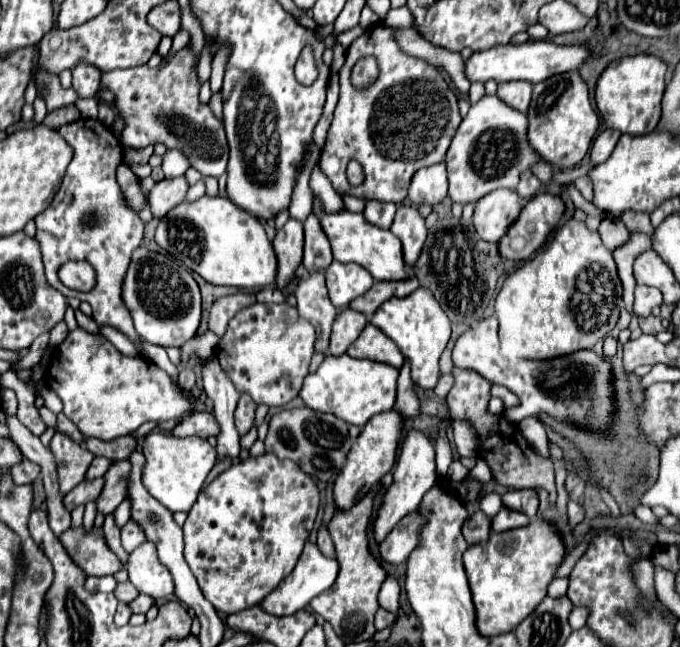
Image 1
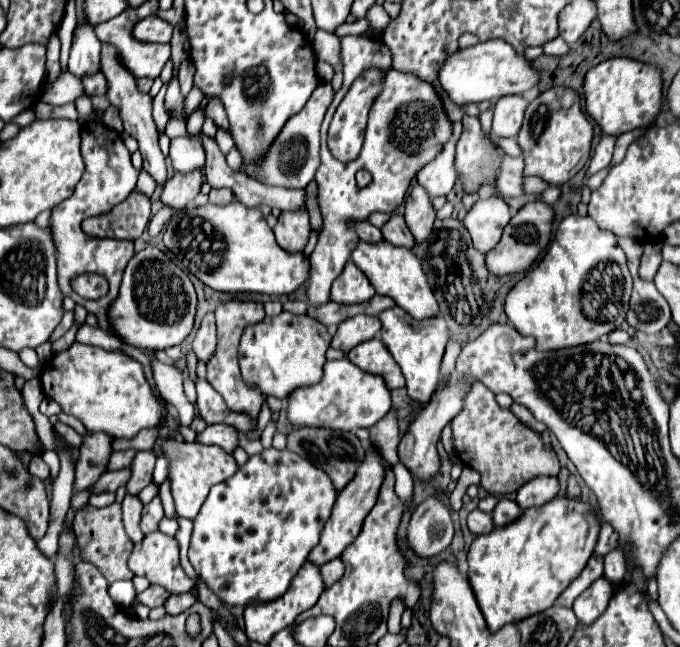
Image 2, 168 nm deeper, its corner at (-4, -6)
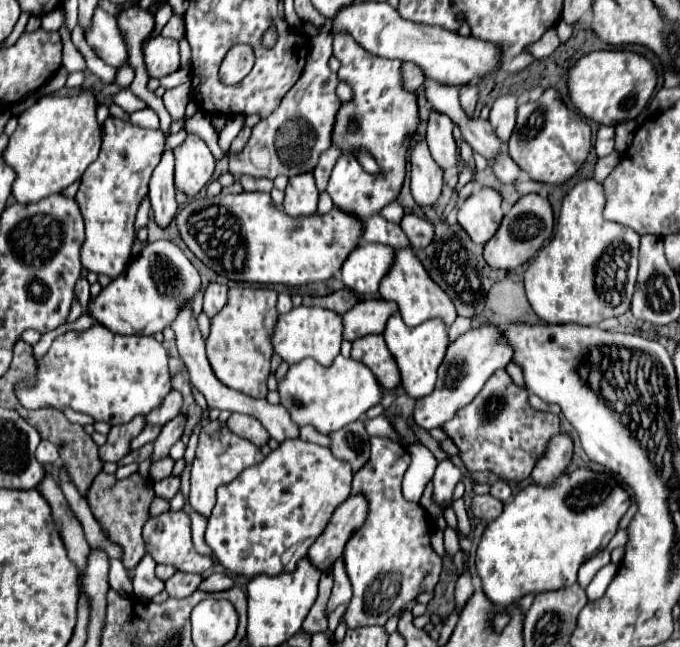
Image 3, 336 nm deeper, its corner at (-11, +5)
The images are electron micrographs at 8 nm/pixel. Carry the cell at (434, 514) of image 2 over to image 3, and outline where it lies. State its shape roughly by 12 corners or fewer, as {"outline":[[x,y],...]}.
{"outline":[[450,459],[438,463],[434,479],[434,501],[444,507],[462,479]]}

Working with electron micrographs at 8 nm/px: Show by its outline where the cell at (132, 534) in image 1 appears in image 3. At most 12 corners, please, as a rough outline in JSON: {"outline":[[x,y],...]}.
{"outline":[[180,477],[154,483],[158,497],[172,499],[180,489]]}

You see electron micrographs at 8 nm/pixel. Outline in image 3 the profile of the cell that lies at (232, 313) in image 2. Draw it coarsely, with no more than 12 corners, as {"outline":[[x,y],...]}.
{"outline":[[235,286],[206,355],[230,389],[264,399],[278,293]]}

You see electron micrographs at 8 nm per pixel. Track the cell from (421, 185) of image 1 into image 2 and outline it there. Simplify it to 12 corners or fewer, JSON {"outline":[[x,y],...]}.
{"outline":[[455,142],[417,174],[429,198],[447,196],[455,186]]}

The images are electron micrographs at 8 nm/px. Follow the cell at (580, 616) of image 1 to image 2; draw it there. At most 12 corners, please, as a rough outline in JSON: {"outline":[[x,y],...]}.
{"outline":[[595,580],[573,604],[581,624],[593,624],[611,600],[611,582]]}

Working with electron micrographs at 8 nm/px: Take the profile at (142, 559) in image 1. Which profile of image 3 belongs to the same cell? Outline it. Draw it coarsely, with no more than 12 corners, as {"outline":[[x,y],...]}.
{"outline":[[166,511],[144,525],[156,563],[206,573],[212,557],[194,549],[190,517]]}

